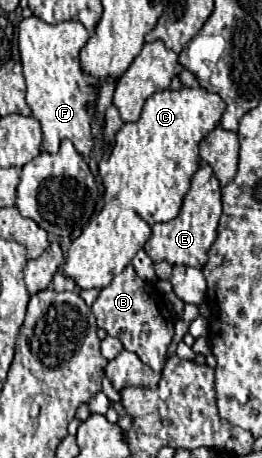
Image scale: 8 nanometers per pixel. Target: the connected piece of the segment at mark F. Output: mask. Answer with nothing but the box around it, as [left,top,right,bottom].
[19,17,99,157]

